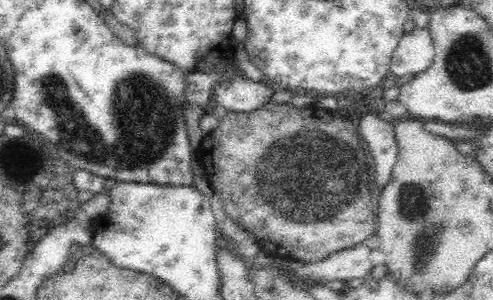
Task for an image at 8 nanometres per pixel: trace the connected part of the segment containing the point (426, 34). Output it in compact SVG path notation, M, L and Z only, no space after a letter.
M414 28L405 33L391 57L389 75L402 77L420 73L432 65L434 46L429 28Z

